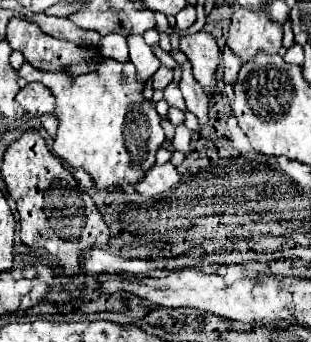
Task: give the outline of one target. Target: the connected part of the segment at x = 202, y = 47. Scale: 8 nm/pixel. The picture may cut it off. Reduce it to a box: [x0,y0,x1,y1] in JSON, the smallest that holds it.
[181,32,219,96]

